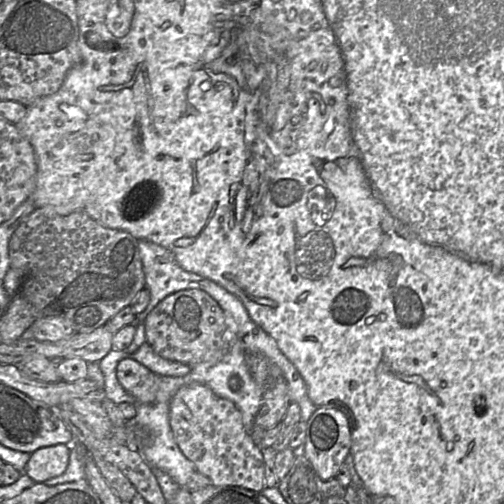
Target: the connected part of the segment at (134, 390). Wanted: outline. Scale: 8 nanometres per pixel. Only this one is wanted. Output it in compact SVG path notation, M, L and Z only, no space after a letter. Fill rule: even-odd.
M134 359L121 360L116 368L120 385L139 403L152 404L156 401L159 377Z

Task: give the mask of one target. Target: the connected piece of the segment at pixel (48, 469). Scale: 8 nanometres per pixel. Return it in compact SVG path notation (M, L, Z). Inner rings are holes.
M64 444L40 448L31 454L24 473L35 483L44 483L66 470L69 455L70 448Z

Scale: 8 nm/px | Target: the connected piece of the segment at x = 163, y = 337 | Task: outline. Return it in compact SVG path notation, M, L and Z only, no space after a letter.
M185 289L165 297L147 315L143 325L146 343L167 360L193 366L218 362L229 352L229 343L223 340L225 313L216 300L200 289Z

